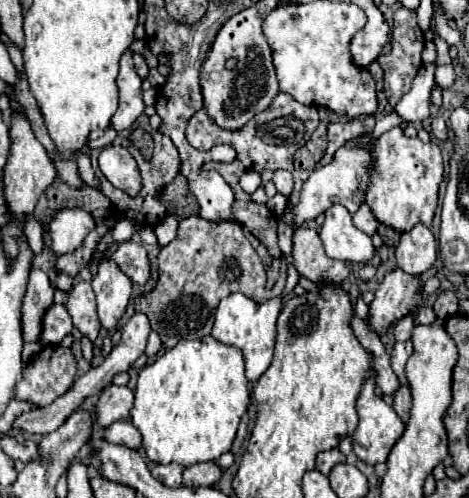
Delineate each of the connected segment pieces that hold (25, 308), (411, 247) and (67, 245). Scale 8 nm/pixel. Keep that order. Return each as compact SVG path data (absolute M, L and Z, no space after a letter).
M31 270L27 292L21 306L23 322L23 342L37 342L41 334L41 318L45 310L53 304L53 286L45 272Z
M417 224L413 230L403 232L395 250L397 268L411 276L421 276L429 270L437 256L437 242L429 228Z
M81 208L57 210L53 220L49 222L49 230L53 238L53 244L51 244L53 254L61 256L61 254L73 252L93 228L95 228L95 220L89 212Z

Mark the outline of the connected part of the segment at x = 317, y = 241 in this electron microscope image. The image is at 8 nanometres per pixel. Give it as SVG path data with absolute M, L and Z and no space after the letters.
M297 228L293 234L293 258L297 272L319 286L341 286L351 268L341 260L327 258L321 238L313 228Z

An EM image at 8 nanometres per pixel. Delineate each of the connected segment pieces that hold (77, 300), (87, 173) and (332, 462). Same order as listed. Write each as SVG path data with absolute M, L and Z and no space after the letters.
M89 280L77 282L73 286L73 290L69 292L69 300L65 306L73 318L75 328L83 336L87 336L91 342L95 342L101 326L99 326L99 318L97 318L97 310L95 310L95 298L93 298L93 290L91 290L91 282Z
M77 152L75 164L77 164L79 176L83 178L83 182L87 182L87 184L91 184L91 186L99 186L97 180L95 180L95 174L93 174L93 168L91 168L91 162L89 162L89 156L87 156L87 154Z
M333 448L333 450L329 450L329 452L323 452L323 454L319 454L317 456L317 470L321 472L321 474L329 474L331 472L331 468L333 466L337 466L337 464L345 464L347 460L345 460L345 454L341 454L341 450L339 448Z

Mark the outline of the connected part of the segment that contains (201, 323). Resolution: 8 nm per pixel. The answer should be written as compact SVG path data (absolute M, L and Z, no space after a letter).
M189 216L179 224L177 238L161 248L157 286L153 292L135 300L135 310L149 318L151 328L161 336L163 344L171 348L183 338L209 336L215 310L221 298L231 292L241 292L259 304L267 302L265 268L257 252L237 222L215 224L199 216Z

